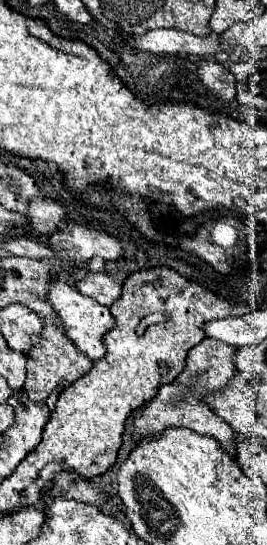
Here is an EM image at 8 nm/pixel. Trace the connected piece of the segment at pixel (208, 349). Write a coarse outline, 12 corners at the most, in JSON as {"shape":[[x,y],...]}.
{"shape":[[205,338],[135,418],[133,440],[183,426],[235,456],[235,430],[203,402],[235,374],[235,348]]}

